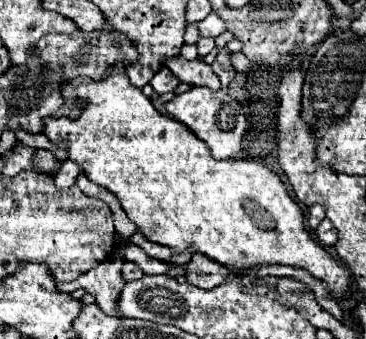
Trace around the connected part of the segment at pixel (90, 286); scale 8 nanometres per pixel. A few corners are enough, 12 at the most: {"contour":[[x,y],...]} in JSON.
{"contour":[[110,256],[78,280],[60,282],[60,292],[84,288],[106,316],[116,310],[126,286],[124,258]]}

